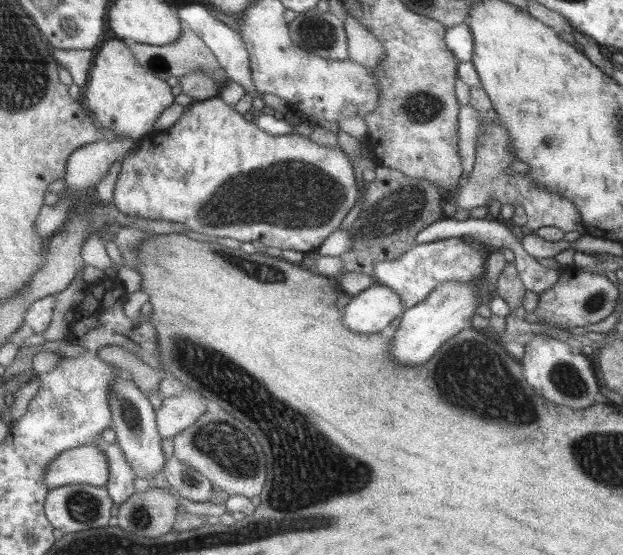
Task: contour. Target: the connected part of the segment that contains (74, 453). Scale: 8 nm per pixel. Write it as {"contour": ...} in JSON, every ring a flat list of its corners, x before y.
{"contour":[[97,444,67,449,54,457,46,470,44,484,48,490,71,484,105,487,110,479,108,459]]}

